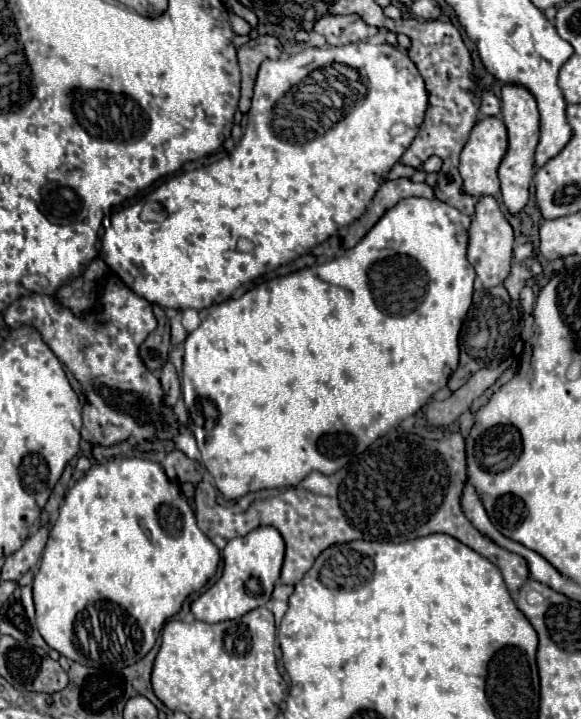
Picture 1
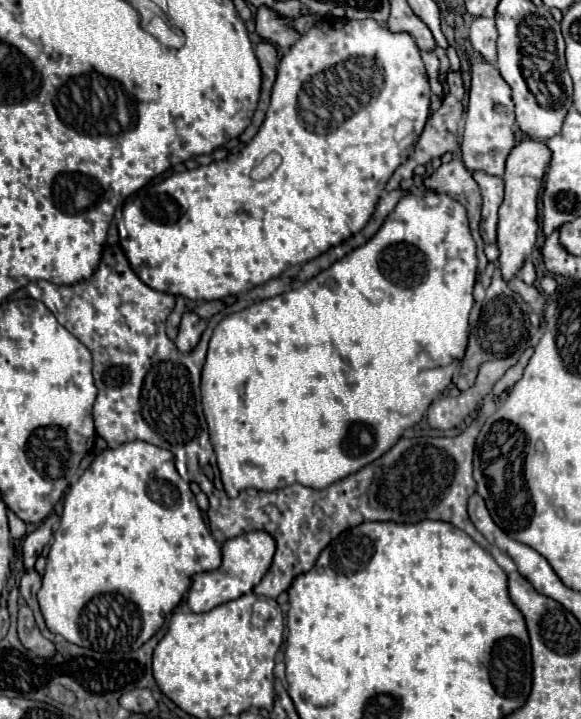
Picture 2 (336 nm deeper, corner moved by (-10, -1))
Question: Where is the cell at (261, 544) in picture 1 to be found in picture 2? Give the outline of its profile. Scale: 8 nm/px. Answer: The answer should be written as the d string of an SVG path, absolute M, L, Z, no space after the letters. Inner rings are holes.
M264 530L246 532L242 536L236 536L228 540L222 546L222 566L212 572L202 572L192 578L192 586L188 592L188 606L192 612L210 612L214 606L220 606L222 602L230 602L234 598L240 598L242 594L248 594L258 586L258 582L264 578L266 570L270 568L270 562L274 558L274 538L266 534Z

